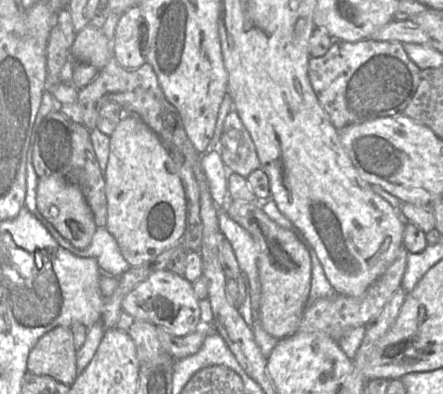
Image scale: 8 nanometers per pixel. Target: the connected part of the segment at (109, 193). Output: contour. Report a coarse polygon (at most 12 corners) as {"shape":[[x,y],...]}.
{"shape":[[135,115],[110,135],[107,221],[130,265],[180,244],[184,186]]}

